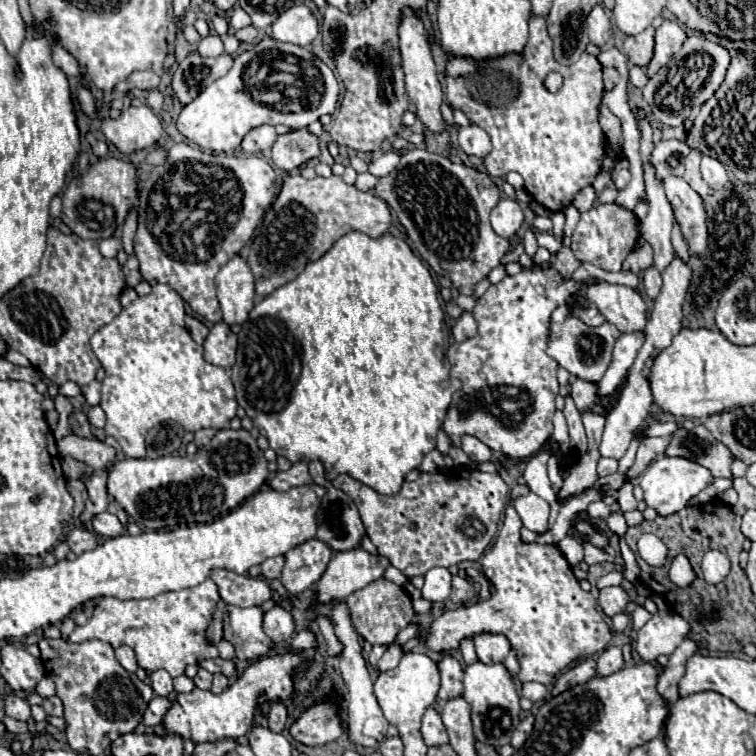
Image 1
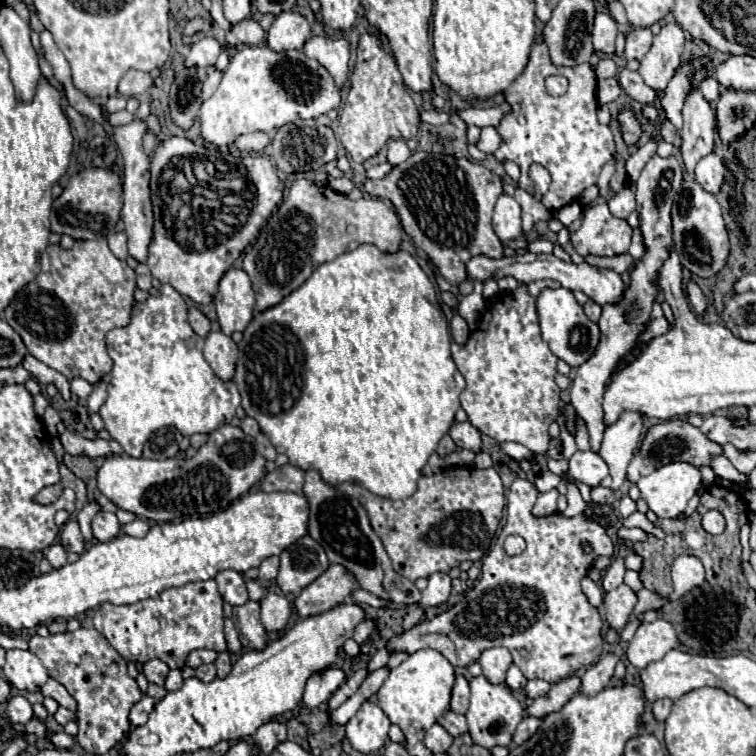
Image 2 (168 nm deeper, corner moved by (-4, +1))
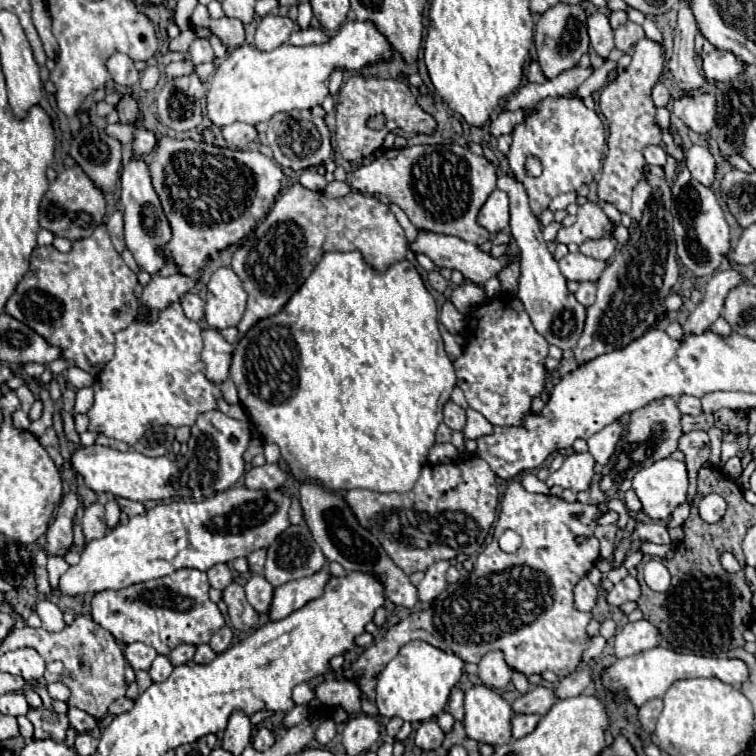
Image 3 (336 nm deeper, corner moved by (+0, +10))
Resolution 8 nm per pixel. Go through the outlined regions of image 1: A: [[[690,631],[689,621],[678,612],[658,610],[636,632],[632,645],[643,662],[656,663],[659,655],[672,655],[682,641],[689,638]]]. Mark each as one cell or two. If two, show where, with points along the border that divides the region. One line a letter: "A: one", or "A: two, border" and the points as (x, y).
A: one

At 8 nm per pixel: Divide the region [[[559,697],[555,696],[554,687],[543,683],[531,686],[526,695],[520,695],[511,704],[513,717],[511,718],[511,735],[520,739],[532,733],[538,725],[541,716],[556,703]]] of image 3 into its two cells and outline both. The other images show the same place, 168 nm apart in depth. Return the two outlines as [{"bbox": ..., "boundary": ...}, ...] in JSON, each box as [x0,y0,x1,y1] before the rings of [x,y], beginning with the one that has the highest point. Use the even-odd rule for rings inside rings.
[{"bbox":[511,683,559,716],"boundary":[[[543,683],[531,686],[526,695],[520,695],[511,704],[513,714],[536,714],[544,716],[548,710],[556,703],[559,697],[555,696],[554,687]]]},{"bbox":[511,713,541,739],"boundary":[[[516,713],[511,718],[511,735],[514,739],[520,739],[528,733],[532,733],[538,725],[541,716],[536,714]]]}]

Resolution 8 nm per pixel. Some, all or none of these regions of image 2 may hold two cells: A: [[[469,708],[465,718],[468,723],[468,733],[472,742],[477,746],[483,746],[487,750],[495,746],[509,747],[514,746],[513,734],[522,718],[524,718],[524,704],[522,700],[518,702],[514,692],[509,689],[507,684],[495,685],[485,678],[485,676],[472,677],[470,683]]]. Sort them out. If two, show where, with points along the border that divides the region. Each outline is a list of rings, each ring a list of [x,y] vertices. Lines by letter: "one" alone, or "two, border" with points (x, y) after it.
A: one

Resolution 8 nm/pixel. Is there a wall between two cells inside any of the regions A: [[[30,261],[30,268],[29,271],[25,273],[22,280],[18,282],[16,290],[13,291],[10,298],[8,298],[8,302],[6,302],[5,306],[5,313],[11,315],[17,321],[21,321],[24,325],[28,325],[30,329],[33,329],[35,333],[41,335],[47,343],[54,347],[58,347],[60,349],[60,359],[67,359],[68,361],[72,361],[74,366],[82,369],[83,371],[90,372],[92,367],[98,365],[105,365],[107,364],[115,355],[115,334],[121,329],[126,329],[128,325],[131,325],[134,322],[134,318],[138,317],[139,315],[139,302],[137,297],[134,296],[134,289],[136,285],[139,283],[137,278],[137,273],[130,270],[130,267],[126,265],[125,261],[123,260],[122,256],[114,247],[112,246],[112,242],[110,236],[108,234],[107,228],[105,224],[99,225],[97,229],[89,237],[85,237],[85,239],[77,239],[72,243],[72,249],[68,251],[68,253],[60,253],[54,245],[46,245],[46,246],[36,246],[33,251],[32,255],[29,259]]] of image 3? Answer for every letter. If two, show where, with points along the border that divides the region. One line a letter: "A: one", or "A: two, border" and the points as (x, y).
A: one

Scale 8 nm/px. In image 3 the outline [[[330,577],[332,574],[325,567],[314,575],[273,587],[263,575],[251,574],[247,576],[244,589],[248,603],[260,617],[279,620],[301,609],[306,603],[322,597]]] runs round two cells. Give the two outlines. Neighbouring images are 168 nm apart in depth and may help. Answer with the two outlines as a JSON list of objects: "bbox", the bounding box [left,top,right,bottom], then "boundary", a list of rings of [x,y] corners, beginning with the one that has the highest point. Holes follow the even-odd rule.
[{"bbox":[267,567,332,619],"boundary":[[[325,567],[314,573],[314,575],[288,581],[288,583],[280,585],[280,587],[275,587],[272,606],[267,619],[284,619],[292,612],[304,607],[306,603],[322,597],[330,577],[332,577],[332,574]]]},{"bbox":[244,574,274,618],"boundary":[[[251,574],[247,576],[247,583],[244,586],[246,599],[262,618],[268,617],[274,588],[263,575]]]}]

